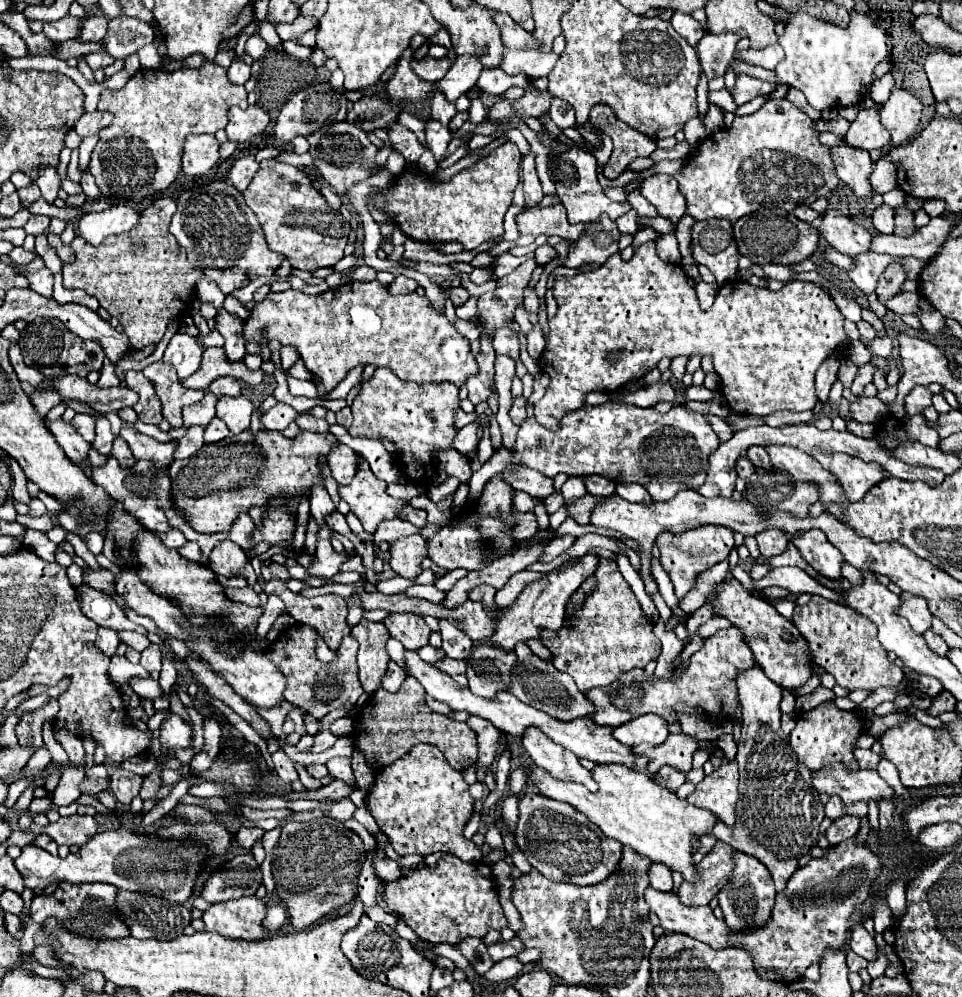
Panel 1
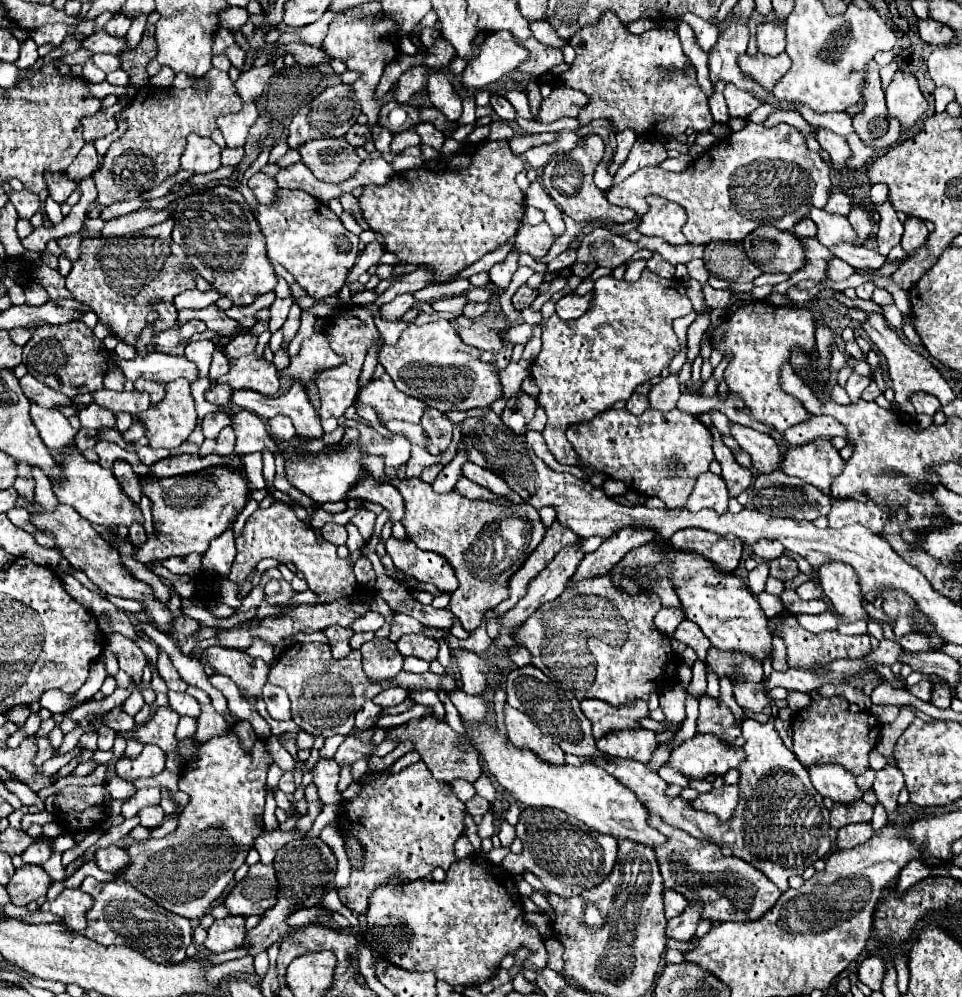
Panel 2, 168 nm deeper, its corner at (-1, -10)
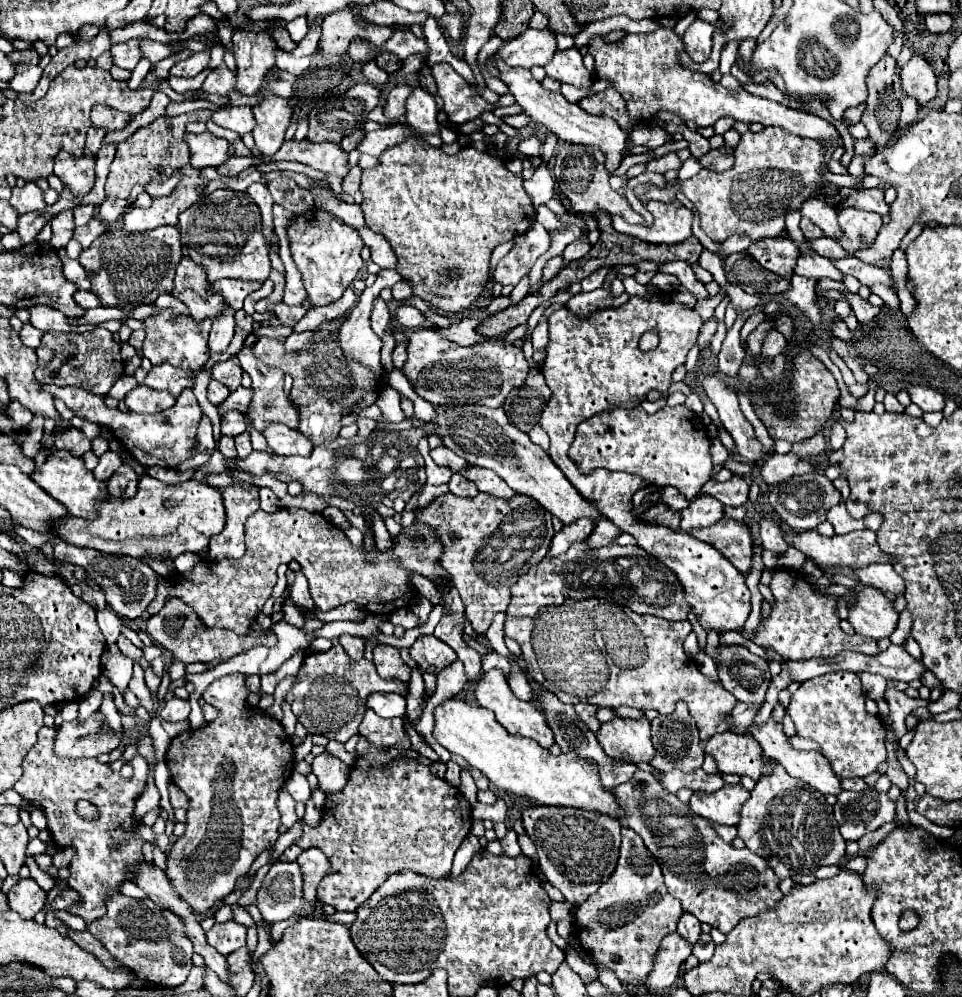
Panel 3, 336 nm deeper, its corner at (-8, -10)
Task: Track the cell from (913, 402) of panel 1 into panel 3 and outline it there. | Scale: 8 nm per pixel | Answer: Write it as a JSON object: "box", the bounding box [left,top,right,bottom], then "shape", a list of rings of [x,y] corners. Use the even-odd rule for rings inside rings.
{"box":[908,386,944,412],"shape":[[[910,386],[908,394],[912,402],[922,410],[922,412],[940,412],[944,408],[944,396],[928,386]]]}

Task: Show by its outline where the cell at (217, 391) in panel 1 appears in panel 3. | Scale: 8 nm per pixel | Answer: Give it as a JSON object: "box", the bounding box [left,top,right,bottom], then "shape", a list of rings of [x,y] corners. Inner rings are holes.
{"box":[208,380,230,406],"shape":[[[210,380],[210,384],[208,384],[208,400],[210,400],[212,404],[218,406],[228,394],[230,394],[230,390],[224,388],[224,384],[220,384],[220,382],[216,382],[216,380]]]}

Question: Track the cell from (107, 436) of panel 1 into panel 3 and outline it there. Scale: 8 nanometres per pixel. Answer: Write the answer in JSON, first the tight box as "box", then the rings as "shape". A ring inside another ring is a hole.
{"box":[94,450,122,480],"shape":[[[108,450],[106,454],[102,454],[100,456],[100,462],[98,462],[98,466],[94,468],[94,476],[96,476],[96,480],[108,480],[114,472],[116,472],[116,468],[122,464],[122,458],[120,458],[120,454],[118,452],[112,452],[112,450]]]}

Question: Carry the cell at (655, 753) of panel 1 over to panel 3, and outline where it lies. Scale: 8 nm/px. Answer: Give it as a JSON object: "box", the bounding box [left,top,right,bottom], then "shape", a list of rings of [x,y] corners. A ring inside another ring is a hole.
{"box":[706,732,774,780],"shape":[[[722,732],[712,736],[706,746],[706,754],[712,754],[718,770],[722,774],[740,774],[740,776],[750,776],[752,780],[760,780],[760,776],[772,774],[774,764],[764,760],[764,752],[760,744],[744,734],[732,734],[732,732]]]}

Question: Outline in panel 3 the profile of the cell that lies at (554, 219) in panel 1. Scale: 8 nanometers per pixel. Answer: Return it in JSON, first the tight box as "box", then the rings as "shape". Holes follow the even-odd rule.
{"box":[542,256,562,282],"shape":[[[556,256],[556,258],[552,258],[552,260],[546,264],[546,268],[544,268],[542,280],[544,280],[544,282],[552,280],[552,278],[554,278],[554,276],[560,272],[560,266],[562,266],[562,256]]]}

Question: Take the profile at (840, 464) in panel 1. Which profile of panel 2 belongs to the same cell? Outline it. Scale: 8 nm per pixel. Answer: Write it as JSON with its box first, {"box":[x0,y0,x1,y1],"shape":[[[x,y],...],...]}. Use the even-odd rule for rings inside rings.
{"box":[783,438,841,494],"shape":[[[815,438],[803,446],[791,446],[783,454],[783,472],[797,476],[829,494],[833,478],[841,474],[841,456],[827,438]]]}

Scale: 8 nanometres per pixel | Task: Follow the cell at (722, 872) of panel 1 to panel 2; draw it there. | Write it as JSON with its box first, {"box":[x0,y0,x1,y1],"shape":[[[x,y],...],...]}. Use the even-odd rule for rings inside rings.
{"box":[667,900,701,942],"shape":[[[697,900],[687,902],[685,912],[667,922],[667,936],[673,936],[679,942],[687,942],[693,936],[699,920],[701,920],[701,904],[697,904]]]}

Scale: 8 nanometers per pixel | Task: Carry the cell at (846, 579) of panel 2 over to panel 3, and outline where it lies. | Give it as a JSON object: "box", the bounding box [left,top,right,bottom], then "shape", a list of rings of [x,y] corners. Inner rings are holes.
{"box":[848,584,900,640],"shape":[[[858,584],[858,592],[854,592],[854,596],[856,604],[848,612],[848,620],[856,634],[868,636],[872,640],[890,638],[900,616],[894,610],[892,600],[888,600],[880,590],[862,584]]]}

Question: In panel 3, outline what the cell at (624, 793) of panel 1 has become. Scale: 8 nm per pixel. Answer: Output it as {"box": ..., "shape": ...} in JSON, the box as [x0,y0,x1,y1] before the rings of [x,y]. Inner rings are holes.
{"box":[432,698,624,818],"shape":[[[458,698],[444,700],[440,706],[434,708],[432,736],[450,754],[460,754],[462,758],[466,758],[470,766],[478,768],[500,790],[536,800],[538,804],[572,806],[580,810],[608,814],[612,818],[618,818],[624,812],[618,806],[616,798],[600,784],[594,762],[572,756],[572,752],[552,756],[534,740],[508,734],[486,708],[470,706],[468,702]]]}

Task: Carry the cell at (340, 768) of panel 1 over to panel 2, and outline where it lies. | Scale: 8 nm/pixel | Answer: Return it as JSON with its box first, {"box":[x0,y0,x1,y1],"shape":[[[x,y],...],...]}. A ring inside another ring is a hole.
{"box":[313,760,341,804],"shape":[[[319,760],[313,768],[315,776],[313,776],[313,784],[319,790],[319,798],[323,804],[339,804],[341,802],[341,794],[337,792],[337,784],[339,784],[339,764],[335,760]]]}

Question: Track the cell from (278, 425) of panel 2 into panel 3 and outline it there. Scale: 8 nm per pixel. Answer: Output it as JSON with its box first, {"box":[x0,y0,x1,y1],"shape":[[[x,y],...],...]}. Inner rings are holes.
{"box":[238,348,298,432],"shape":[[[242,348],[238,354],[238,362],[240,366],[244,368],[244,372],[252,378],[252,404],[246,412],[248,420],[250,420],[250,426],[256,428],[258,432],[264,432],[264,428],[272,422],[278,422],[278,424],[286,424],[288,428],[298,428],[298,412],[296,412],[296,407],[290,398],[284,394],[284,372],[280,368],[270,368],[266,366],[264,362],[260,362],[252,348]]]}

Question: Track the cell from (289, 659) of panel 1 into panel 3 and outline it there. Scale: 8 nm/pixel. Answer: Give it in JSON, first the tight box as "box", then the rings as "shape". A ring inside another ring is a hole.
{"box":[292,644,408,744],"shape":[[[336,644],[328,652],[318,652],[304,658],[298,672],[298,682],[292,686],[292,712],[298,716],[298,722],[302,722],[308,732],[326,734],[330,740],[344,744],[358,732],[358,718],[364,716],[366,698],[372,692],[396,692],[406,696],[408,688],[400,680],[380,678],[372,660],[350,660],[346,650]]]}

